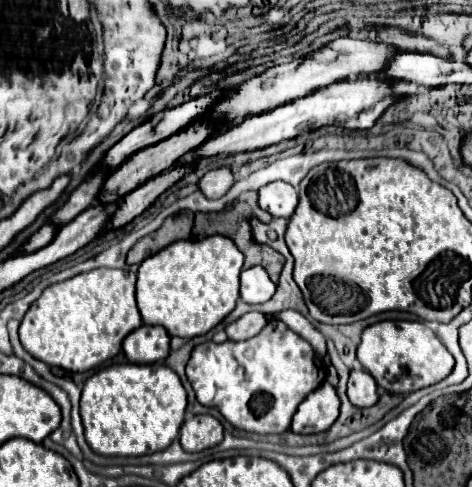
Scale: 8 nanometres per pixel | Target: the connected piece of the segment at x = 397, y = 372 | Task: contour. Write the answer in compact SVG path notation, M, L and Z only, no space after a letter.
M378 322L362 332L358 346L358 360L370 372L378 386L390 394L408 394L444 380L452 368L454 358L438 340L438 336L422 322Z

